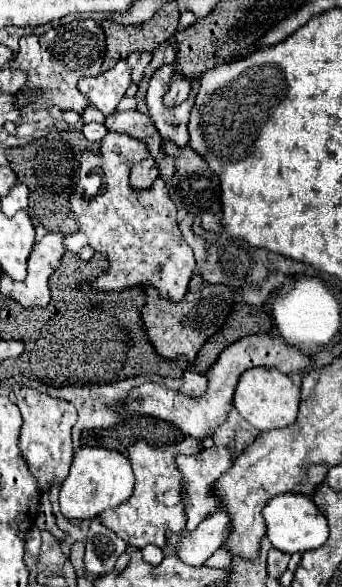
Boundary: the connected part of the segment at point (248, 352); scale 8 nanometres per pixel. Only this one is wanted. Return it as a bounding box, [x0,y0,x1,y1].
[126,335,312,439]

